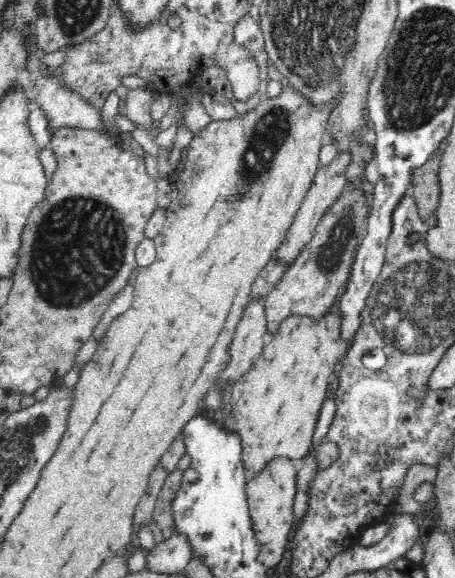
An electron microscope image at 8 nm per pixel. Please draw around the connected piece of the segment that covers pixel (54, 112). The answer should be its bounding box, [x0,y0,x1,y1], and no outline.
[30,45,106,138]

